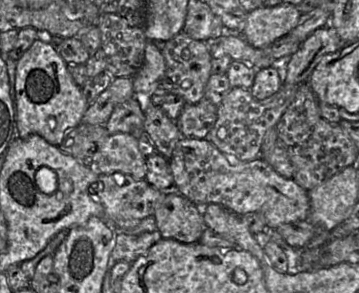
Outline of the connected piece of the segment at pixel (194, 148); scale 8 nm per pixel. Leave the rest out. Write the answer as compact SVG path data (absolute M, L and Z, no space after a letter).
M182 136L168 163L179 194L199 207L213 203L239 216L260 213L265 218L266 229L269 230L276 230L285 223L306 221L309 218L308 191L299 186L293 178L278 174L262 157L241 161L222 153L206 139Z

